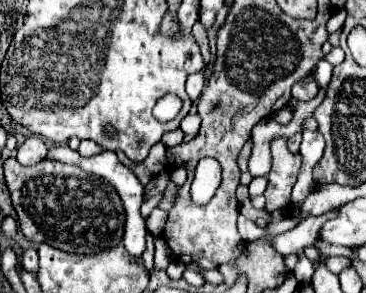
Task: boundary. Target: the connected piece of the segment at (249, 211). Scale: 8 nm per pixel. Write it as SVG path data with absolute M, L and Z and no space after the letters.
M250 198L246 199L244 202L240 204L239 212L246 218L256 221L258 218L265 219L268 221L269 219L269 212L265 209L263 210L257 210L252 206Z

